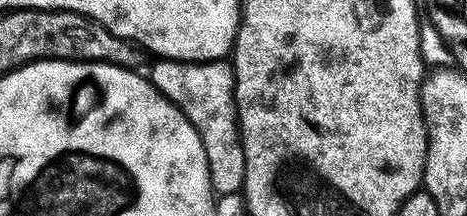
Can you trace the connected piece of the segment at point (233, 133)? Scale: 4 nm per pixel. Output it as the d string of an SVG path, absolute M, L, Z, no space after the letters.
M156 60L147 78L195 125L207 153L207 165L214 192L218 196L238 193L245 186L245 158L241 128L237 126L237 79L229 61Z

